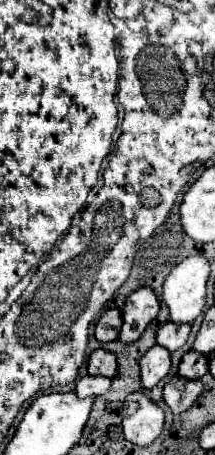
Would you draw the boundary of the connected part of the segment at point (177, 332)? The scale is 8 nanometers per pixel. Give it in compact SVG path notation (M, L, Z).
M166 323L158 329L156 343L166 347L170 353L174 353L176 349L180 349L186 343L188 335L190 335L190 325L170 325L170 323Z

